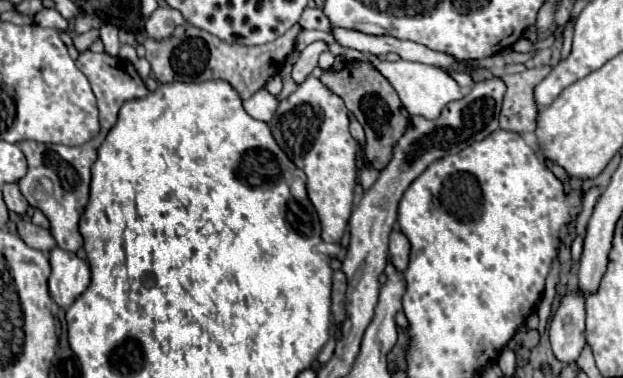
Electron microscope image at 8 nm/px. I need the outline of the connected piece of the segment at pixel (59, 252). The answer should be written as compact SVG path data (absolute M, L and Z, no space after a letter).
M54 247L50 251L52 275L48 279L50 295L60 307L70 307L90 283L90 267L76 253Z

